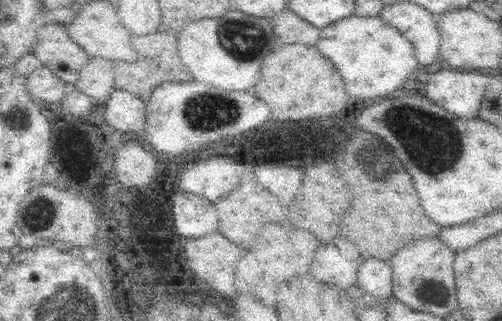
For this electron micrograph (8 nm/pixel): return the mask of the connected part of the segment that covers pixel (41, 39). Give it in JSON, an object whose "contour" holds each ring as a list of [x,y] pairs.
{"contour":[[[60,23],[44,25],[38,31],[38,39],[32,52],[40,57],[42,65],[50,67],[60,79],[76,83],[80,71],[90,63],[90,55],[68,37],[68,31]]]}

